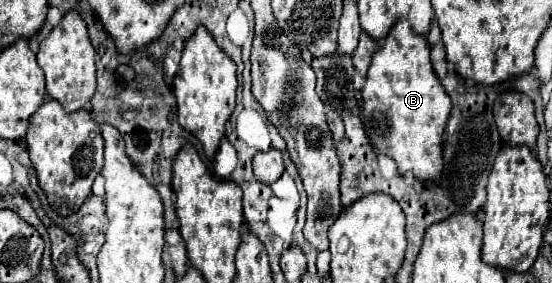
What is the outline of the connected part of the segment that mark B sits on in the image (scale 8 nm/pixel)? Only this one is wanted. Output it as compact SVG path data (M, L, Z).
M399 18L389 34L383 38L381 48L373 54L369 72L365 76L365 86L361 90L365 110L363 110L363 124L367 130L367 136L371 144L377 148L379 154L385 154L393 158L401 174L403 172L413 172L417 180L439 180L441 174L441 154L443 154L443 132L447 126L447 118L451 112L451 100L441 86L441 80L431 68L431 48L427 44L427 38L413 32L409 22L405 18Z

